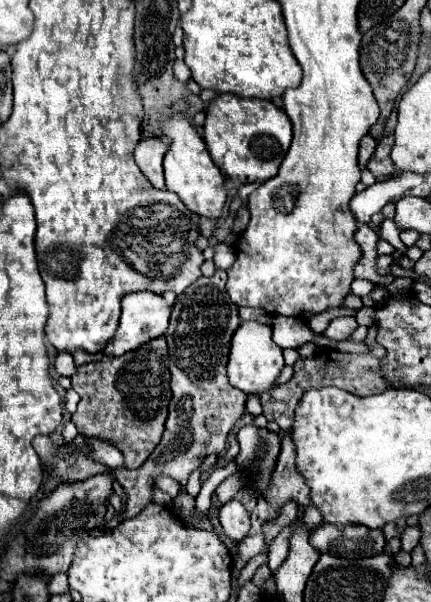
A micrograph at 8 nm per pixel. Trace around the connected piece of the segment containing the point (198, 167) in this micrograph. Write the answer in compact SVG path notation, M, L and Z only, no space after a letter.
M176 116L176 118L170 118L162 124L162 136L164 136L162 140L170 146L168 154L164 158L166 188L176 192L190 212L204 216L208 220L218 220L218 216L222 214L222 208L226 204L224 174L212 162L200 132L186 118Z

